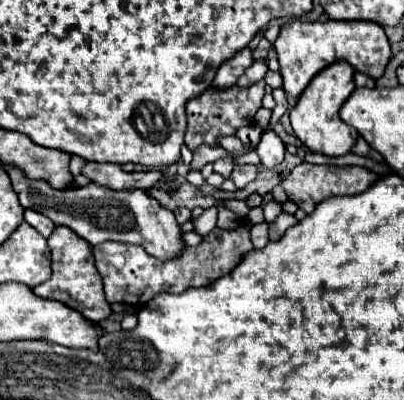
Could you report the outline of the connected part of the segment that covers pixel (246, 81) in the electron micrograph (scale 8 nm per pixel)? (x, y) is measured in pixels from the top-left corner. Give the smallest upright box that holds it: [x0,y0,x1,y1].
[238,61,268,87]

